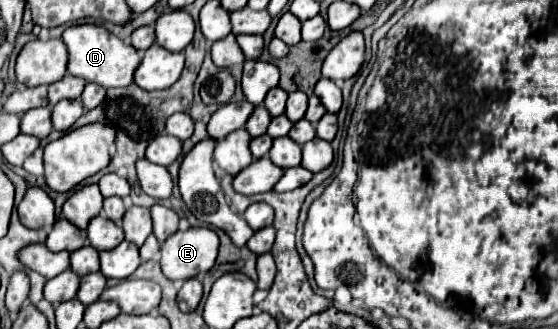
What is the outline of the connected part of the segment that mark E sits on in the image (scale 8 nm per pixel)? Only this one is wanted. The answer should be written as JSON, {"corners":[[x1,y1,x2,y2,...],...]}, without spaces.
{"corners":[[210,228,178,230,162,244,162,272,168,280,188,280,206,274,218,256,218,234]]}

